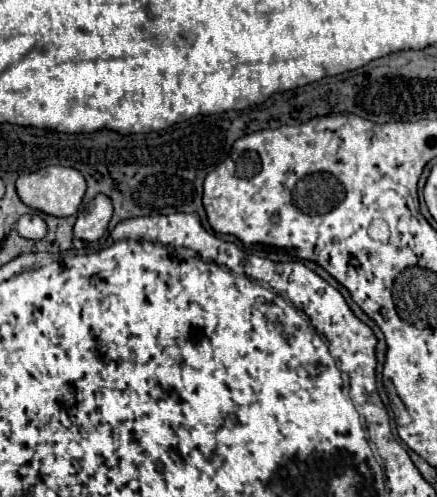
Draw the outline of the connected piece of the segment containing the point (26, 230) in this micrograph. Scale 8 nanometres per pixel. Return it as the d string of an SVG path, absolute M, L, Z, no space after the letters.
M24 214L16 222L16 230L22 238L40 240L40 238L46 236L46 222L38 214Z

